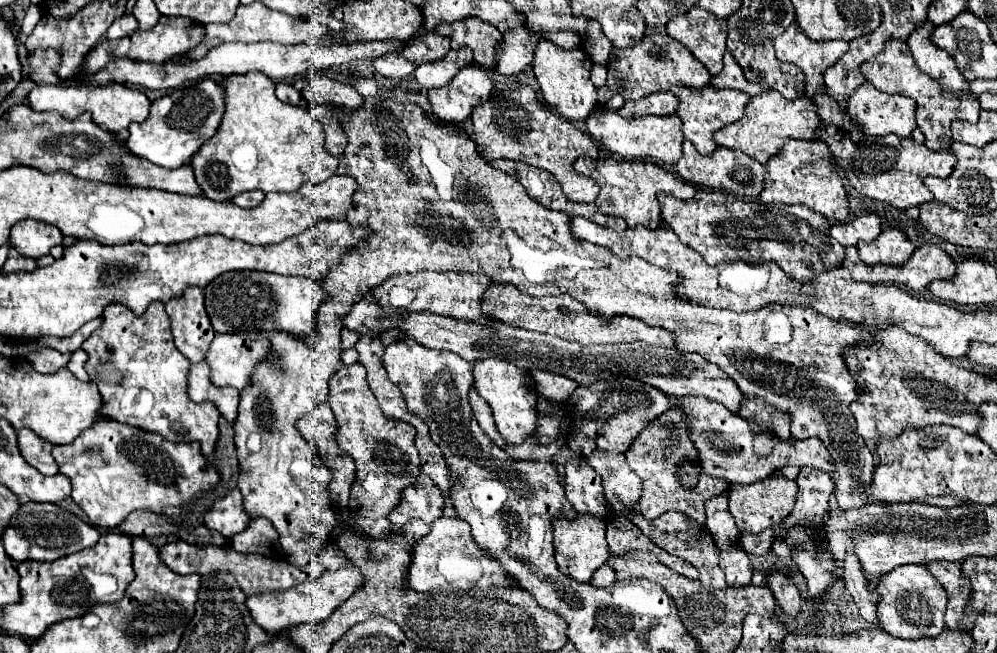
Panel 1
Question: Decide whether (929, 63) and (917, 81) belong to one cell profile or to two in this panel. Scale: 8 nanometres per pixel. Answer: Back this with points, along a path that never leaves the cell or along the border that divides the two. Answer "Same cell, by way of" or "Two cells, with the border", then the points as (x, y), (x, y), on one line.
Two cells, with the border (907, 41), (917, 68), (921, 72), (928, 74), (934, 81), (937, 81), (944, 91), (957, 93)

